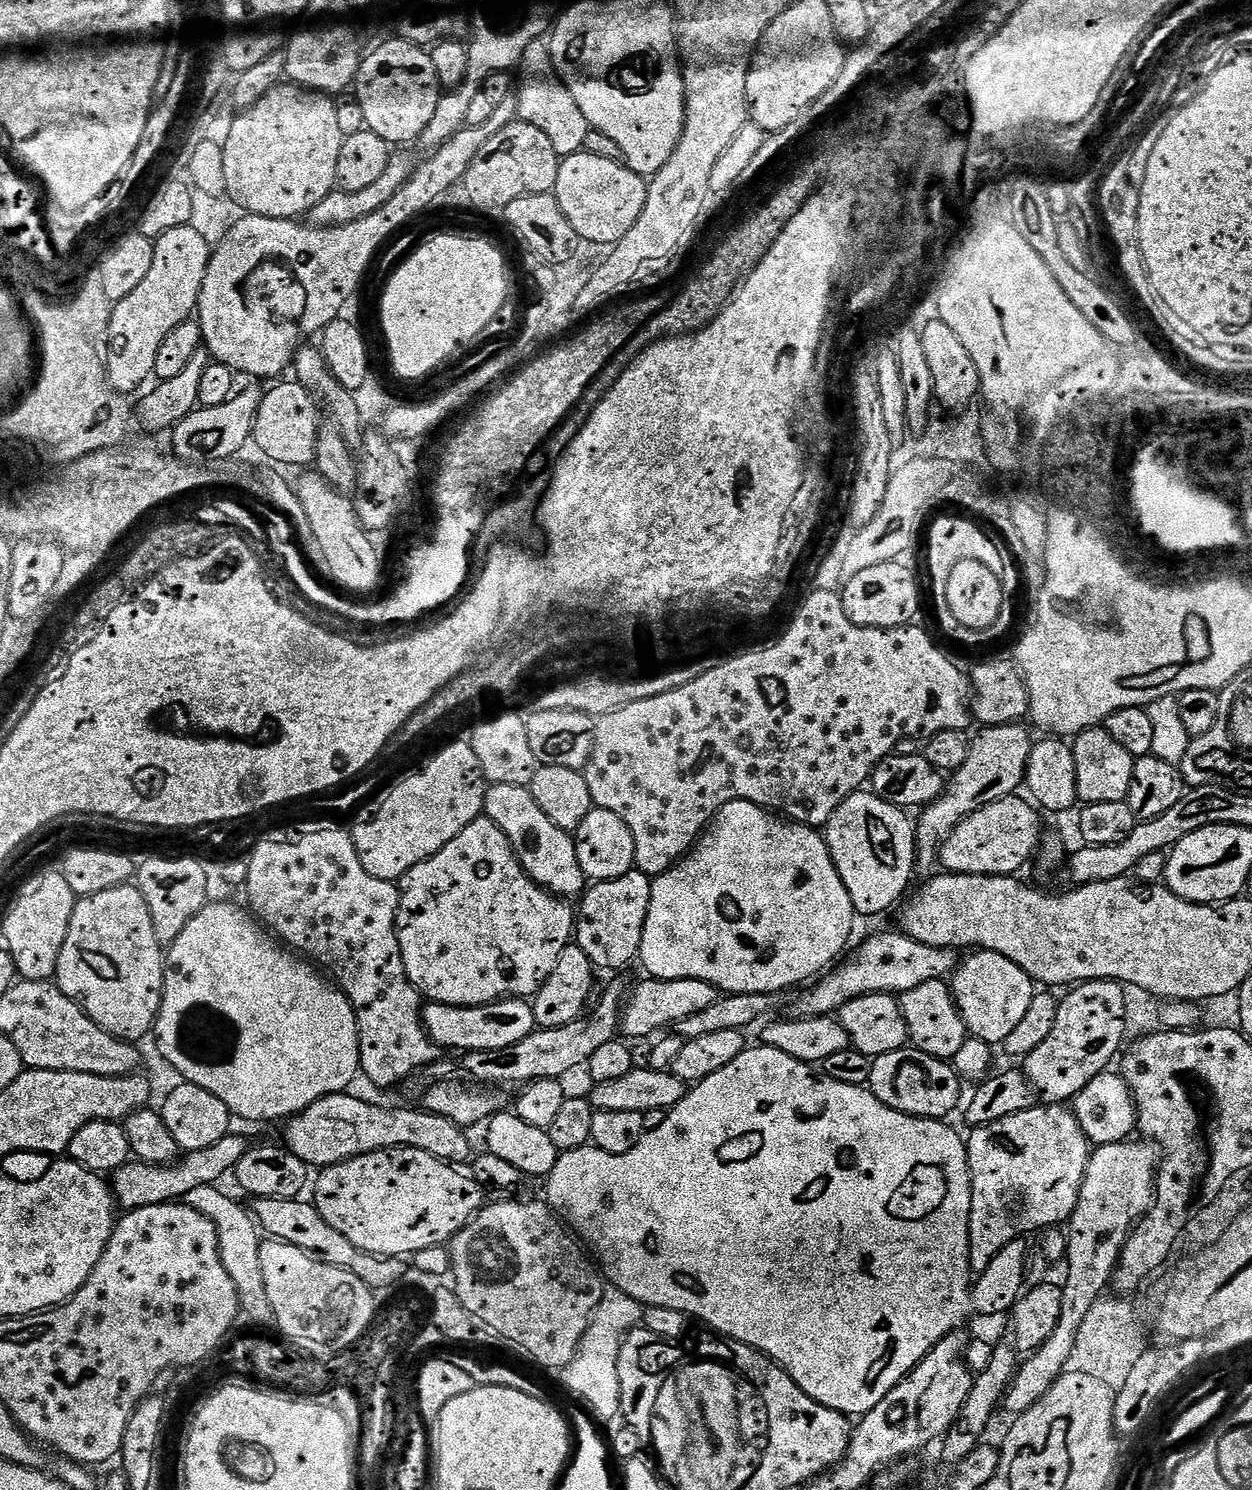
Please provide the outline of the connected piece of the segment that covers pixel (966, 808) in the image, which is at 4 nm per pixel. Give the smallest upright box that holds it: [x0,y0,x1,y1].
[915,723,1034,869]

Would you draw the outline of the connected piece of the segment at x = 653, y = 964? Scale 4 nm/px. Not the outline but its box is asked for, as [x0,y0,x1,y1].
[638,800,858,994]

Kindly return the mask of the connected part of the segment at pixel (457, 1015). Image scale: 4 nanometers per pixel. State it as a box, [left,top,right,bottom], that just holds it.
[422,998,537,1054]

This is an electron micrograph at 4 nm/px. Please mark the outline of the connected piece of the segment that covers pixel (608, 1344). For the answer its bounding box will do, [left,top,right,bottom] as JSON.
[562,1287,645,1425]

